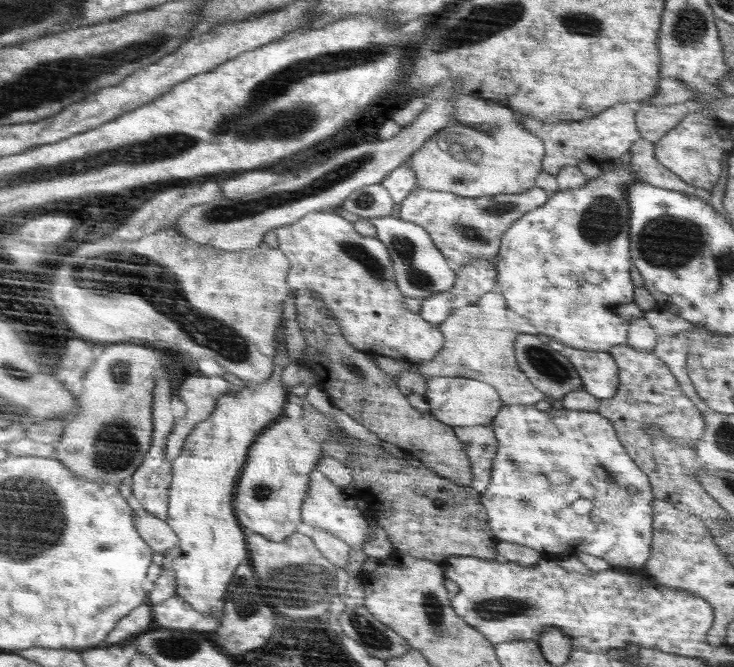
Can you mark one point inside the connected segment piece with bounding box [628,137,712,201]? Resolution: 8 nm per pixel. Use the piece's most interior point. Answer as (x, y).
(644, 162)

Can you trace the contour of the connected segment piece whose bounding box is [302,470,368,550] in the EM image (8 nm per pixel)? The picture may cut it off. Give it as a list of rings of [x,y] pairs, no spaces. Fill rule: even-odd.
[[[313,470],[311,474],[308,495],[302,507],[302,522],[306,531],[316,527],[322,528],[334,533],[338,539],[348,543],[350,548],[355,550],[362,550],[366,542],[367,515],[360,512],[354,494],[345,493],[317,470]]]

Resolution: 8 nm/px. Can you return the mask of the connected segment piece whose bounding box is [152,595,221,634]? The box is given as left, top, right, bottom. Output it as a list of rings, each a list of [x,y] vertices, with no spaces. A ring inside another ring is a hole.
[[[172,596],[162,604],[152,606],[154,622],[162,629],[194,630],[211,634],[220,625],[216,616],[206,616],[194,611],[190,604],[184,602],[180,596]]]

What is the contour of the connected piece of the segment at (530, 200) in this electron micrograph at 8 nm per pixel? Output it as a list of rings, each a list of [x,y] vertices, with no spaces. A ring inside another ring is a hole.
[[[416,187],[397,206],[395,215],[401,220],[421,225],[432,237],[433,244],[446,258],[464,267],[473,260],[494,260],[500,252],[501,240],[519,218],[526,212],[549,202],[550,192],[534,187],[520,194],[498,194],[466,198],[453,192],[438,192],[428,188]]]

